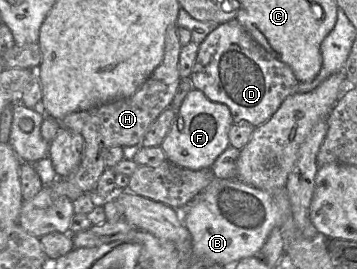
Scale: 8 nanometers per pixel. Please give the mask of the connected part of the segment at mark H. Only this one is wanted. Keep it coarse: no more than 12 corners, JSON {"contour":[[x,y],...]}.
{"contour":[[177,25],[133,95],[68,114],[84,138],[68,179],[93,192],[112,147],[140,145],[180,83]]}

